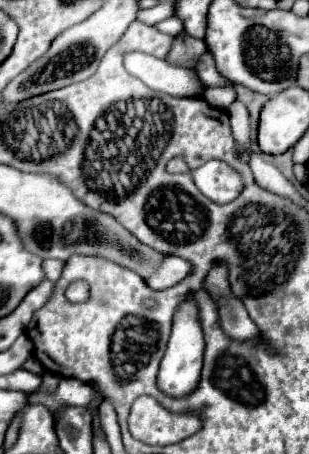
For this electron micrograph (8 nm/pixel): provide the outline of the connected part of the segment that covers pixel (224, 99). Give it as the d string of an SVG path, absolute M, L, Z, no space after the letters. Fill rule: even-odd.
M234 86L226 88L206 88L204 100L214 108L228 108L234 102Z

